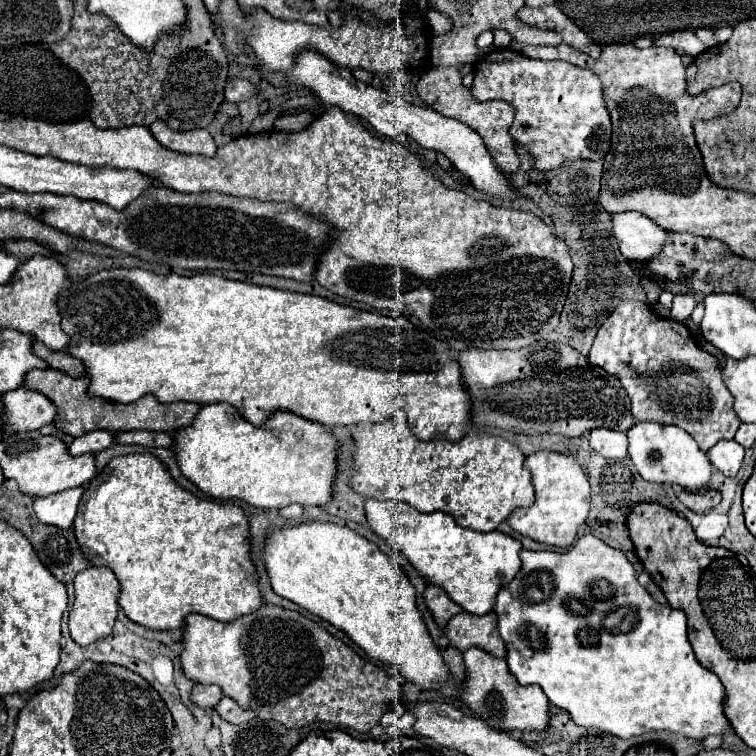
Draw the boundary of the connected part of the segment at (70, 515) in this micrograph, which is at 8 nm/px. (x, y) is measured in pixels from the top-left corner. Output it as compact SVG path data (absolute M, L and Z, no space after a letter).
M70 488L60 494L36 498L34 512L42 524L54 524L58 528L70 528L78 512L78 502L84 494L84 488Z

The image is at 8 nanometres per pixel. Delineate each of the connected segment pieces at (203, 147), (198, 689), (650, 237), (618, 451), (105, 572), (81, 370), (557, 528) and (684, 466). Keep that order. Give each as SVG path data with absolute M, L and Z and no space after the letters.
M156 120L152 126L148 126L152 136L168 150L180 152L180 154L200 154L200 156L214 156L216 154L216 142L212 140L208 130L190 130L190 132L172 132L164 122Z
M196 684L192 690L192 702L200 708L216 708L216 702L222 698L222 690L218 686L204 686Z
M640 212L614 214L612 224L614 224L614 236L618 240L618 248L620 248L622 256L628 260L636 260L636 262L644 262L644 260L650 260L652 256L660 254L662 246L668 242L668 236L672 234L670 230L662 230L658 224L654 224Z
M606 428L586 432L590 448L604 458L626 458L626 434Z
M88 566L84 572L78 572L74 578L74 606L70 610L70 636L76 644L88 646L90 642L104 638L112 632L114 622L118 618L118 598L120 598L120 584L116 576L110 572L110 568L104 566Z
M34 342L34 352L36 352L36 356L40 356L42 360L46 360L50 368L62 370L62 372L66 372L66 374L72 376L72 378L82 378L82 376L86 376L86 366L84 366L84 362L78 360L78 358L74 358L74 356L68 354L68 352L54 352L54 350L46 348L46 346L40 344L40 342Z
M536 452L524 460L524 466L532 474L536 502L528 510L512 512L512 516L508 516L508 524L522 536L528 536L540 544L554 546L564 552L576 542L578 528L586 522L590 512L588 478L572 456L556 452Z
M638 422L628 430L628 456L634 462L640 476L656 484L678 484L690 492L698 492L708 486L712 476L712 464L704 452L700 452L694 438L682 428L664 426L656 422Z

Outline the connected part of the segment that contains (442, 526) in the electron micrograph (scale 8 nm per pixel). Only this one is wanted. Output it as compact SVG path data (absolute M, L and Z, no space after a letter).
M370 498L366 502L366 518L370 528L380 538L388 540L393 548L398 548L420 576L430 584L442 586L446 594L470 614L490 614L500 588L512 582L520 572L520 540L498 530L482 534L470 528L460 528L460 524L444 512L422 514L402 500L380 502Z

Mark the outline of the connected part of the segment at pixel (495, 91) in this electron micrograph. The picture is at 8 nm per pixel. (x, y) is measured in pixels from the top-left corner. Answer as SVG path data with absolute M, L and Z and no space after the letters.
M508 48L492 50L474 68L474 98L498 98L516 108L510 134L530 150L538 170L558 168L564 160L602 160L608 154L612 134L610 116L594 72L562 60L532 60Z

